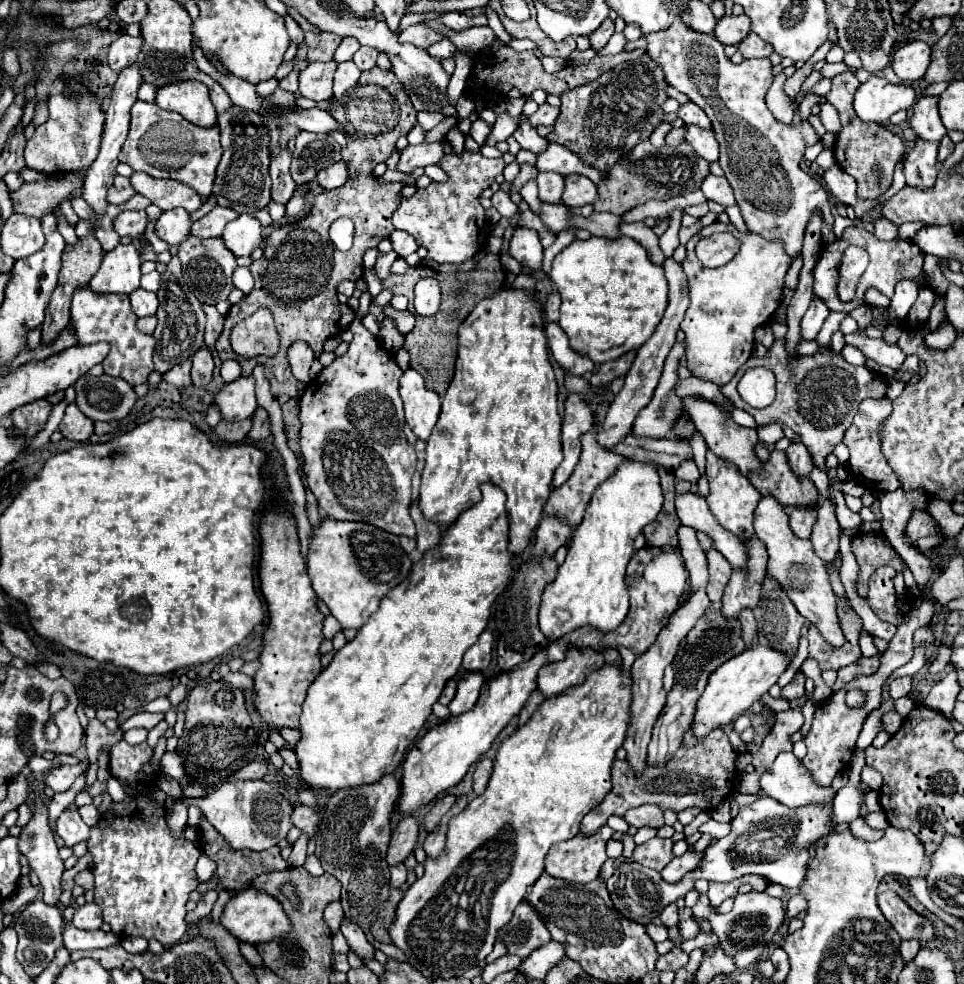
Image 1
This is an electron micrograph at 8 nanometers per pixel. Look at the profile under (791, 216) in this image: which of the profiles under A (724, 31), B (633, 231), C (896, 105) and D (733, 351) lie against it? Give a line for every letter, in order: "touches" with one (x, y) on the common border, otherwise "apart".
A: touches (718, 40)
B: apart
C: apart
D: touches (772, 240)

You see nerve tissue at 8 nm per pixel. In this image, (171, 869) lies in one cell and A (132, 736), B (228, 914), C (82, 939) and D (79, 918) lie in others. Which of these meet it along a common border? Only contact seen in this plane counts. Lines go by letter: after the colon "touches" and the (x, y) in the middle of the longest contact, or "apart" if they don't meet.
A: touches (133, 744)
B: apart
C: touches (115, 934)
D: touches (101, 910)

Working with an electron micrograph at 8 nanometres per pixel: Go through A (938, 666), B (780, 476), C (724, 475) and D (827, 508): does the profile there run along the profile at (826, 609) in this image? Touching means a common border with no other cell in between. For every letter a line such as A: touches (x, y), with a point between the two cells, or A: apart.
A: apart
B: touches (777, 500)
C: touches (753, 516)
D: touches (814, 552)

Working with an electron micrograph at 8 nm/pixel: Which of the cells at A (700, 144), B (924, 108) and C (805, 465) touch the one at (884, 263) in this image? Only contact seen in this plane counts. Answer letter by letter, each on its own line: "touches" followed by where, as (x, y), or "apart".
A: apart
B: apart
C: apart

